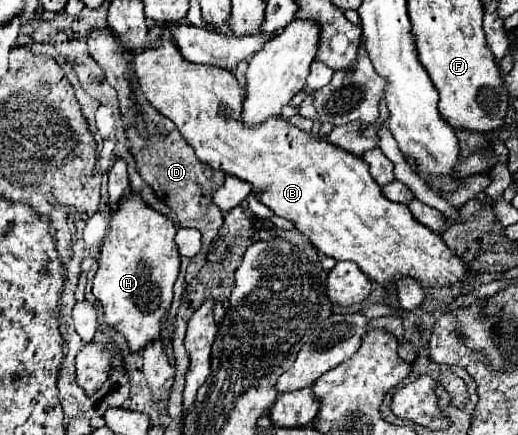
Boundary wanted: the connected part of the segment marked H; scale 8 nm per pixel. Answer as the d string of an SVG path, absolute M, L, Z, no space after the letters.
M128 193L112 211L110 233L100 251L92 293L102 305L104 323L126 339L132 353L140 353L148 343L160 339L162 319L172 305L172 287L180 271L174 235L172 221L144 205L134 193Z

